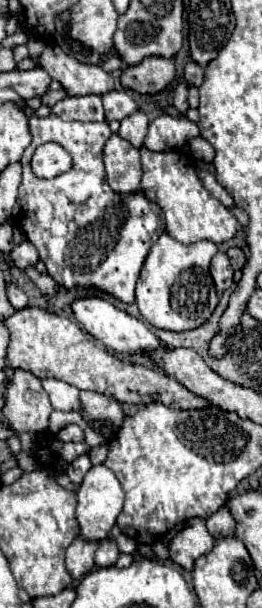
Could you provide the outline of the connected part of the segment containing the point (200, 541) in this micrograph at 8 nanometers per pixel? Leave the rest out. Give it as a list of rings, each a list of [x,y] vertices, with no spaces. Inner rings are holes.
[[[196,516],[184,522],[184,526],[172,538],[168,550],[170,550],[170,558],[176,564],[180,564],[184,570],[192,570],[194,560],[210,552],[212,546],[214,546],[214,538],[206,530],[206,520]]]

